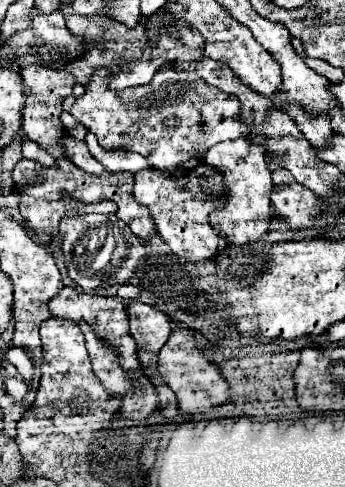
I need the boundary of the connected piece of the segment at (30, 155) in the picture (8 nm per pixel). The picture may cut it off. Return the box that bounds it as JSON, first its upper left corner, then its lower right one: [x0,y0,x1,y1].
[21,137,55,167]

